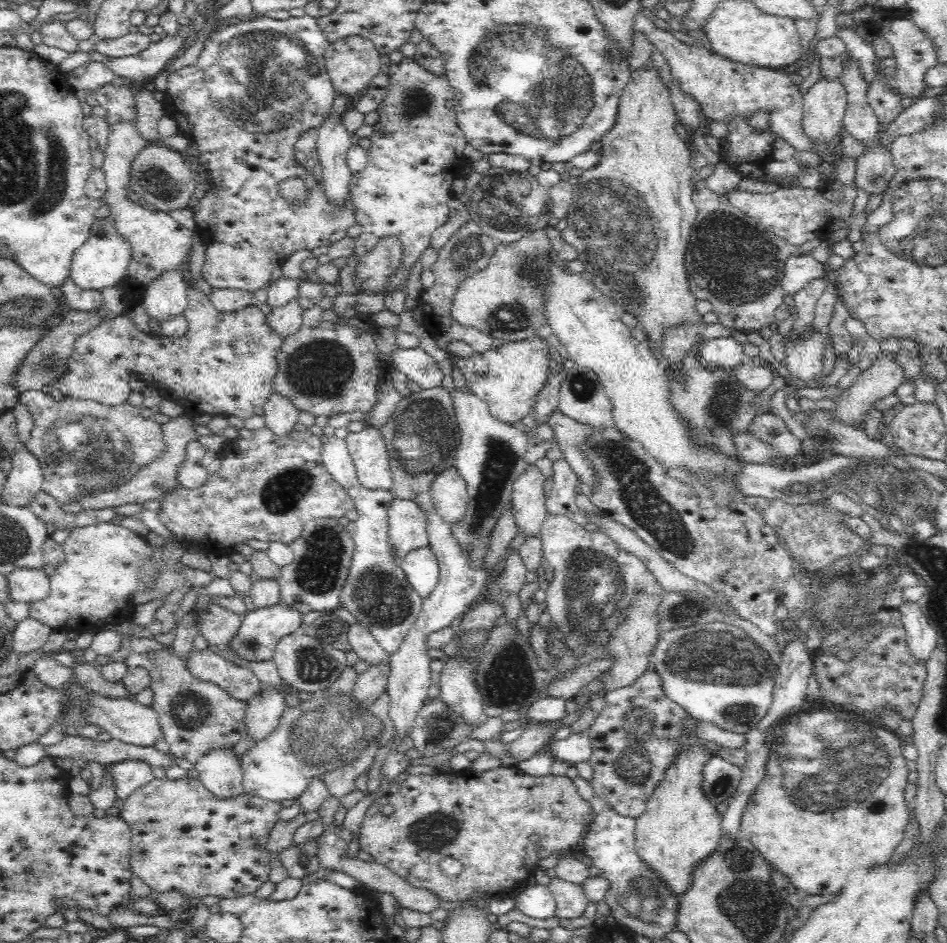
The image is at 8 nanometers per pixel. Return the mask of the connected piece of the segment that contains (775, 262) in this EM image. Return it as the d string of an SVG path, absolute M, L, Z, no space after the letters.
M702 180L694 184L693 202L697 209L697 218L691 229L687 246L685 268L688 288L697 300L708 300L712 304L712 311L719 318L720 324L731 332L741 332L747 335L750 332L760 333L762 328L773 322L774 310L782 304L787 294L782 288L782 278L785 264L793 252L809 253L820 246L818 240L804 242L804 245L790 246L788 242L774 235L771 230L755 222L746 213L730 205L728 194L718 195L708 190Z

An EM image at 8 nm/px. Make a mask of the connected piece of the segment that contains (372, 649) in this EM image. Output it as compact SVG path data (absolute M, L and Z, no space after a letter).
M356 622L350 626L348 633L351 650L356 652L358 658L366 660L370 665L384 663L388 665L391 653L386 652L375 640L374 635L368 629L364 629Z

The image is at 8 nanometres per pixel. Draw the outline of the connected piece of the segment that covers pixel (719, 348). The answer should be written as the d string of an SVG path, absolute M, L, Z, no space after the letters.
M723 337L704 341L699 346L697 360L709 369L733 369L745 360L744 348L734 338Z

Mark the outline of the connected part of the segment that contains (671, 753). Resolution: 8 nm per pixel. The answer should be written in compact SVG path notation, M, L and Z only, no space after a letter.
M646 672L633 686L626 686L625 688L614 690L605 694L606 706L599 712L594 718L594 722L588 728L590 731L590 743L593 749L589 764L593 769L593 775L591 785L595 795L601 798L608 806L610 806L617 814L625 815L636 820L635 822L635 835L636 835L636 852L642 859L644 865L651 869L651 872L655 873L655 876L659 878L660 884L663 888L667 889L667 892L671 893L674 899L677 897L679 902L689 886L693 884L693 872L698 865L701 864L710 854L714 854L721 838L721 826L722 815L719 815L716 806L712 804L704 795L701 789L702 782L702 769L704 764L710 758L717 755L719 746L705 742L704 739L700 739L696 736L695 726L698 724L696 720L690 718L687 713L680 710L680 707L676 705L670 698L666 697L664 690L662 689L662 679L658 674L653 672Z

